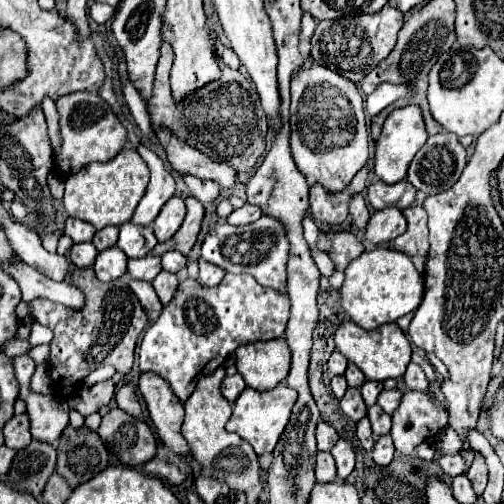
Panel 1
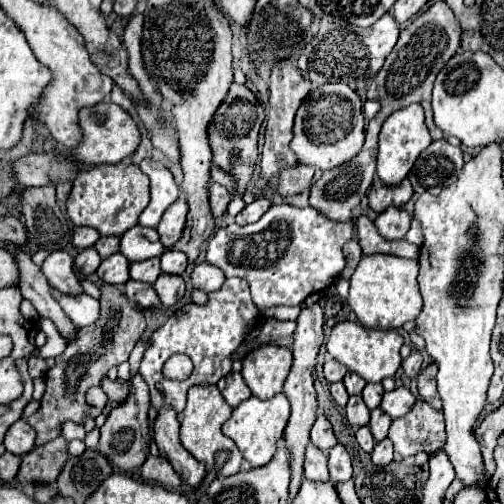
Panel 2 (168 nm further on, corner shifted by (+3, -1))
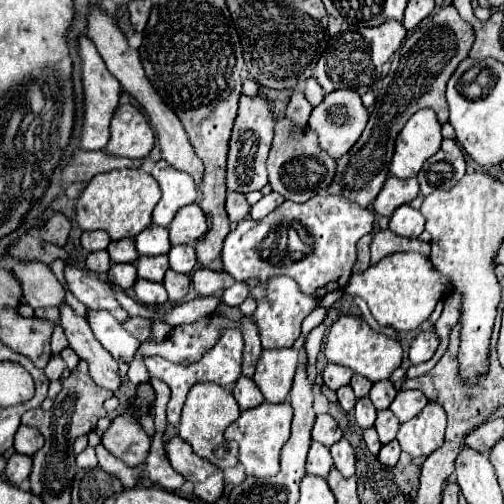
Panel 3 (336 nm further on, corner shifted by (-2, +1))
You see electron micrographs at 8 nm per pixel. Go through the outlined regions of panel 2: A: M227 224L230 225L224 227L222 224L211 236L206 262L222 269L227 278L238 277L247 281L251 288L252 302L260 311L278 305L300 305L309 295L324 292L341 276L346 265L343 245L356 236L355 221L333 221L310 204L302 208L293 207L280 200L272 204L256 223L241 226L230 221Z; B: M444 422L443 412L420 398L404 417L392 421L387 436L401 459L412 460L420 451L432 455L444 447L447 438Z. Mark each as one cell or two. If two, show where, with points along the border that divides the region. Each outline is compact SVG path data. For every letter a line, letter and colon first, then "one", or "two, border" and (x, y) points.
A: one
B: one

